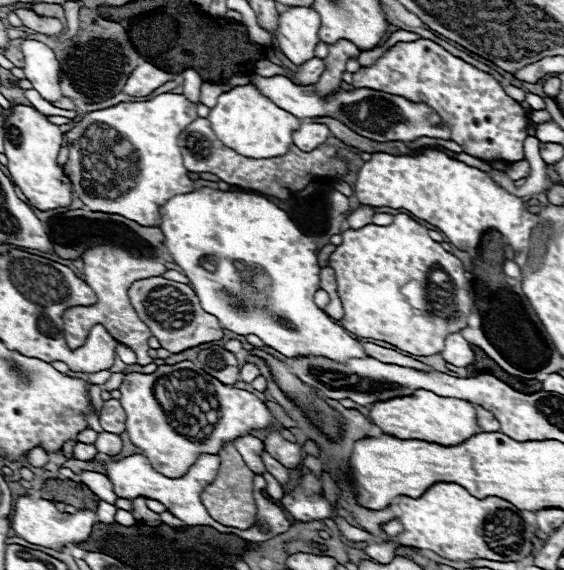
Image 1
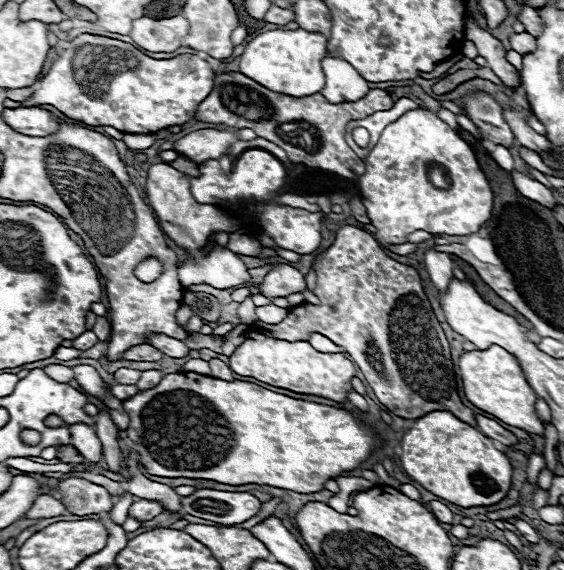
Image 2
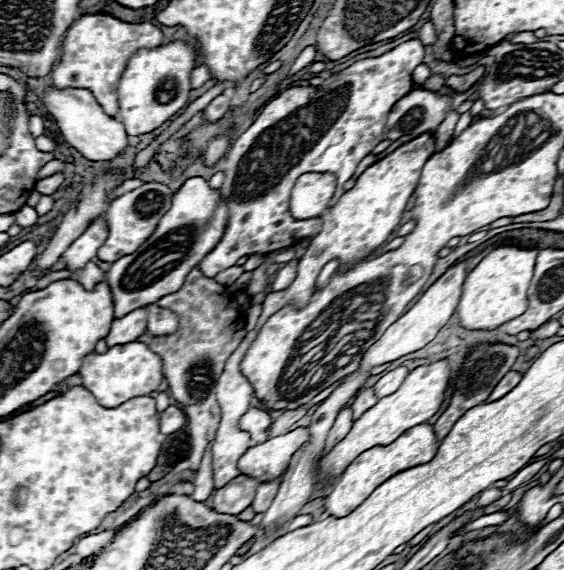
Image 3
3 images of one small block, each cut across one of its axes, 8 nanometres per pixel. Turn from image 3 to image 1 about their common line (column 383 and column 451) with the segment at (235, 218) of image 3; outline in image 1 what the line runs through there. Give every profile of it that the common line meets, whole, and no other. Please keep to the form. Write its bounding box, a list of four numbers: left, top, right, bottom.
[352,38,528,164]

